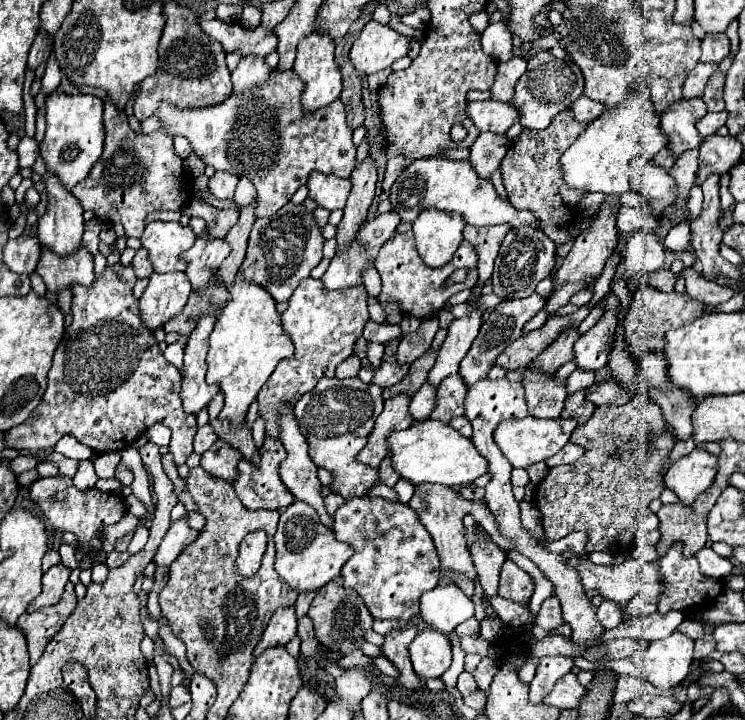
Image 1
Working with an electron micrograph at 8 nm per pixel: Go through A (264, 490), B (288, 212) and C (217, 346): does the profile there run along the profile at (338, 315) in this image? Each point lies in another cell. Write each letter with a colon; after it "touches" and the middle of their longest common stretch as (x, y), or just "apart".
A: touches (272, 436)
B: touches (296, 287)
C: touches (284, 358)

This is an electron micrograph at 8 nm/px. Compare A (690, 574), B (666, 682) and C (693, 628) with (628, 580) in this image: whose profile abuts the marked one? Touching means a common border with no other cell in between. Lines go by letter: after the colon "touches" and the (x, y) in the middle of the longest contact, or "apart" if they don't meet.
A: touches (662, 581)
B: apart
C: apart

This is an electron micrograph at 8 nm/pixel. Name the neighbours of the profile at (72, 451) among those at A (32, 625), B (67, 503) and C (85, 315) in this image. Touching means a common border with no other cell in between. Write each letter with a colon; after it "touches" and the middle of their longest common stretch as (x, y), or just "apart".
A: apart
B: apart
C: touches (76, 441)

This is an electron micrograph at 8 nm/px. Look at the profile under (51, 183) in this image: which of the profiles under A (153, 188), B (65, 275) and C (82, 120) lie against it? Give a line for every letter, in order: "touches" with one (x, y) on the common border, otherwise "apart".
A: touches (77, 199)
B: touches (58, 253)
C: touches (60, 180)

